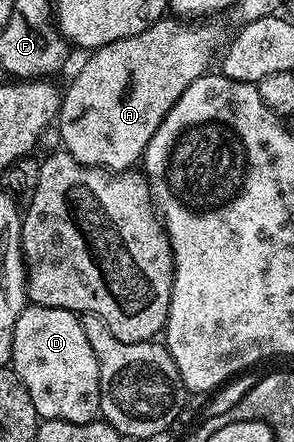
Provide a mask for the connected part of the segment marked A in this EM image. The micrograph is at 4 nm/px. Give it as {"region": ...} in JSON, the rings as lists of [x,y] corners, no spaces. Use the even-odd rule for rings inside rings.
{"region":[[[165,17],[134,37],[95,48],[60,100],[63,150],[87,167],[103,167],[113,173],[135,168],[178,97],[209,70],[216,31],[200,23]]]}

